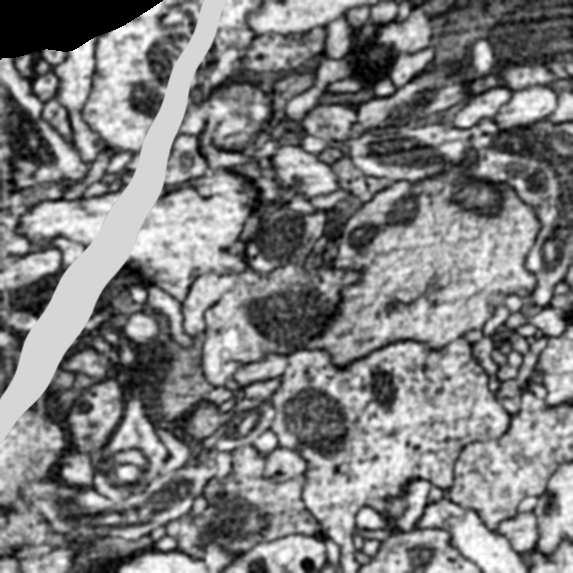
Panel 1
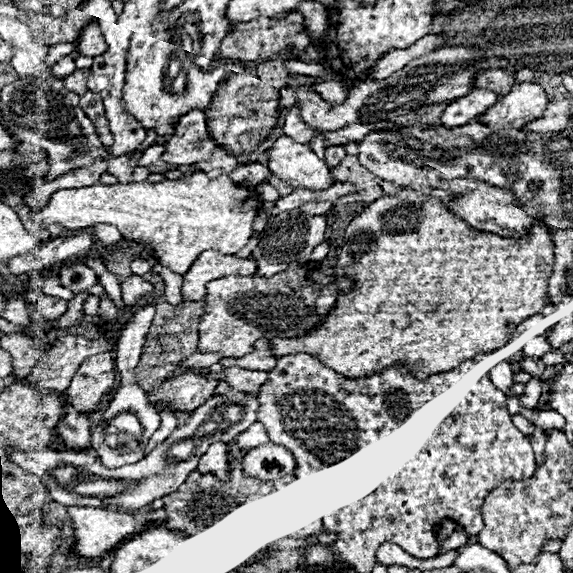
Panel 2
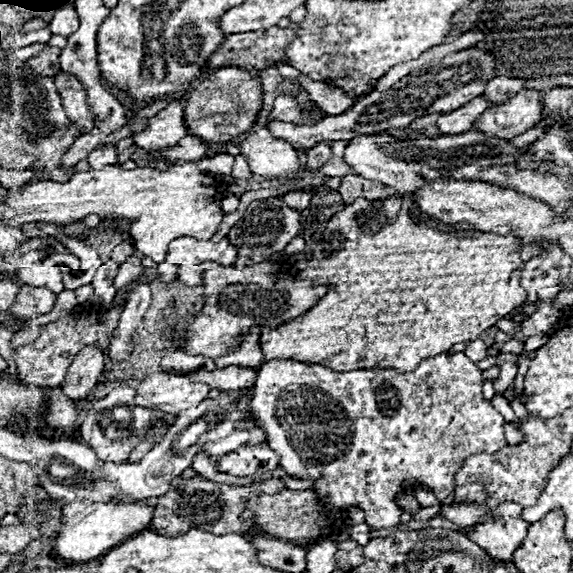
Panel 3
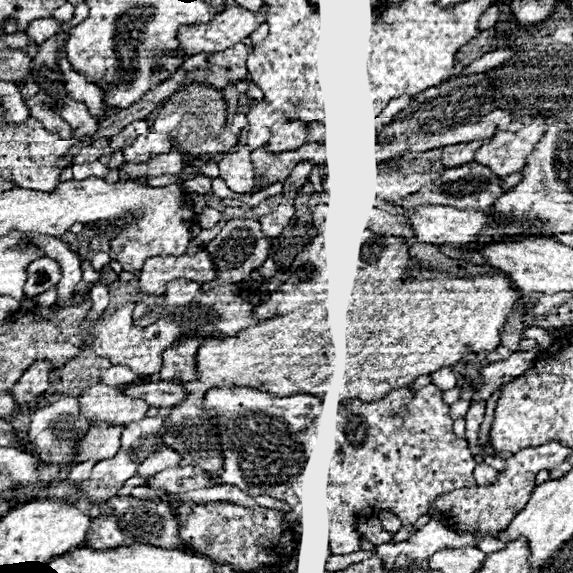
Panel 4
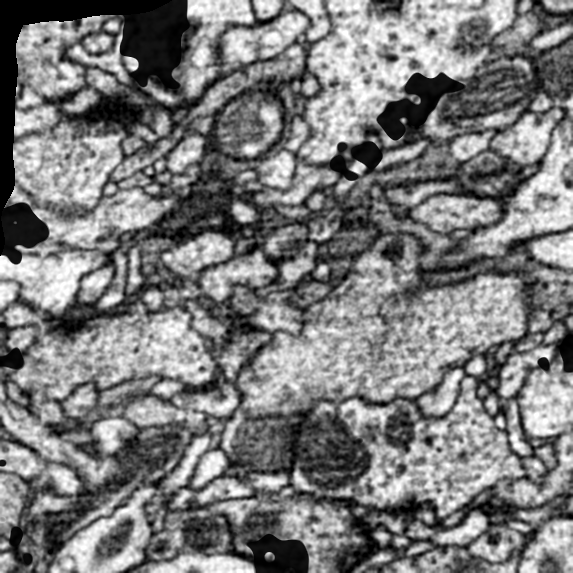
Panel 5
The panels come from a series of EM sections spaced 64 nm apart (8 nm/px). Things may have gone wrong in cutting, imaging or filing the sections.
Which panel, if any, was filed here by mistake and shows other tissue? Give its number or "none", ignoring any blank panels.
none

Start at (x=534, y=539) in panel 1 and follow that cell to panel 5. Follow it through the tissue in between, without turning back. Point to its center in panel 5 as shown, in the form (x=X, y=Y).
(x=496, y=545)

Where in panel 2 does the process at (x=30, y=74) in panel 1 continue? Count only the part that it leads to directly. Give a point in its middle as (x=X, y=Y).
(x=66, y=65)

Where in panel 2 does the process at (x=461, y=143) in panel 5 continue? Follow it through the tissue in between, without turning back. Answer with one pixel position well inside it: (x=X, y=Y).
(x=459, y=113)

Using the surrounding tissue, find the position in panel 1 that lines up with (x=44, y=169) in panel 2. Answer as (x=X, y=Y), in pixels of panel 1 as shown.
(x=11, y=187)

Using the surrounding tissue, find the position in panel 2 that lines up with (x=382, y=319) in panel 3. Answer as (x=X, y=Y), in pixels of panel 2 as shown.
(x=394, y=331)

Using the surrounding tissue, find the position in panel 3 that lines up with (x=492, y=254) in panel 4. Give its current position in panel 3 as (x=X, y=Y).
(x=494, y=221)

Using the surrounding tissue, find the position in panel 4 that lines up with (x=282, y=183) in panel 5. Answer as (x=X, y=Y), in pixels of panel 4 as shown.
(x=237, y=181)

